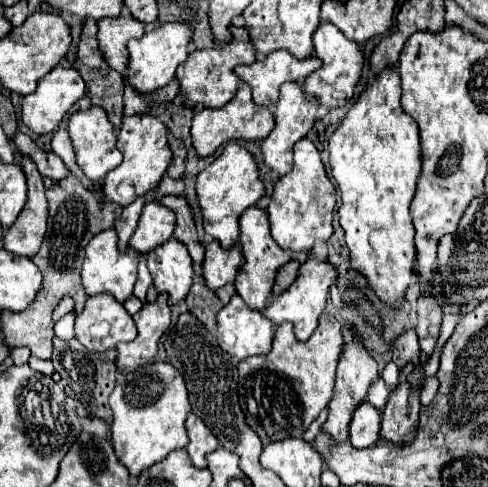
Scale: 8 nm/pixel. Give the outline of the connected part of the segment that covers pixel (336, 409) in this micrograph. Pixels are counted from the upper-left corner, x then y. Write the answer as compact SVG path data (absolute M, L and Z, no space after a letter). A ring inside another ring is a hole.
M352 337L352 341L348 341L344 345L344 353L342 353L342 359L338 363L338 371L336 371L336 387L334 387L334 397L328 405L330 409L330 415L324 423L324 431L334 435L336 441L344 443L348 441L348 425L350 425L350 415L354 413L354 407L358 407L358 403L362 403L366 399L366 393L368 393L368 387L370 383L378 377L378 363L370 357L370 353L364 349L362 341L358 337Z

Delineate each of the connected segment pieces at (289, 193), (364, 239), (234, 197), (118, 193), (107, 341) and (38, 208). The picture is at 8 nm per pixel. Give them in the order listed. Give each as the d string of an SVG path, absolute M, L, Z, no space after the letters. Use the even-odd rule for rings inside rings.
M300 139L294 145L294 167L288 175L280 177L270 197L268 215L274 241L292 251L310 251L316 241L328 241L332 235L332 213L336 207L336 191L326 177L320 153L310 139Z
M396 69L382 71L372 85L360 95L360 99L352 105L348 115L342 119L340 127L332 135L328 143L330 151L330 167L332 177L340 189L340 207L338 219L344 229L344 241L350 249L350 267L368 279L368 285L376 293L376 297L392 309L400 309L406 299L406 289L410 285L416 247L414 247L414 225L408 213L410 201L416 195L416 185L420 177L420 135L416 121L406 115L400 107L400 75Z
M236 141L228 143L226 149L222 151L222 155L216 157L198 175L196 193L198 193L198 201L200 201L200 207L202 207L206 233L212 235L214 239L218 239L224 249L236 245L238 235L240 235L238 219L240 219L242 211L256 205L256 201L264 195L264 183L260 179L258 165L254 161L252 153L246 147L238 145Z
M130 115L124 117L118 131L118 149L122 151L122 163L112 169L104 179L104 193L110 201L120 203L122 207L130 205L134 199L142 197L146 191L158 187L162 175L172 163L172 151L168 145L168 129L154 115Z
M114 295L88 297L84 311L76 317L76 339L90 351L108 351L134 337L136 325Z
M22 157L20 161L26 179L28 179L28 199L14 221L12 227L6 229L4 235L4 249L14 255L26 255L34 257L40 249L40 243L46 233L46 219L48 219L48 201L44 195L44 183L42 177L28 157Z

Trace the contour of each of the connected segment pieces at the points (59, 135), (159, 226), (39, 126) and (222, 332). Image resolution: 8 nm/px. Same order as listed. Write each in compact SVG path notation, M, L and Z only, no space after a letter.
M60 127L52 139L52 151L62 157L62 161L72 161L74 157L74 149L70 147L70 137L68 131L64 127Z
M150 201L142 209L138 227L130 237L130 247L146 255L154 247L170 239L170 235L174 233L174 225L176 225L174 213L168 207L160 205L158 201Z
M62 65L54 67L48 75L44 75L38 81L38 89L22 99L24 125L28 125L38 135L54 131L60 125L60 121L64 119L64 115L68 113L68 109L84 95L84 91L86 91L86 85L74 67L62 67Z
M234 295L228 305L218 313L218 345L238 359L268 353L274 339L274 323L270 323L260 311L254 311L242 303L240 295Z

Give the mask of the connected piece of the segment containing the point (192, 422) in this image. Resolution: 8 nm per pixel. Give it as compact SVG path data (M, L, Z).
M194 413L188 415L188 419L186 419L186 429L188 429L188 437L190 437L190 443L188 443L186 451L190 453L192 463L194 463L196 467L204 469L204 467L206 467L206 455L218 447L218 439L216 439L216 435L202 423L202 419L198 419Z

